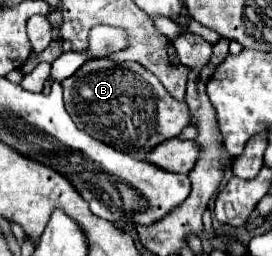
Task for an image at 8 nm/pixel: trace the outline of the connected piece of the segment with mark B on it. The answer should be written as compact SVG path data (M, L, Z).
M95 59L79 67L61 87L65 109L75 125L111 147L123 145L123 149L151 151L159 143L177 137L191 123L189 107L183 101L175 101L163 83L139 63Z

